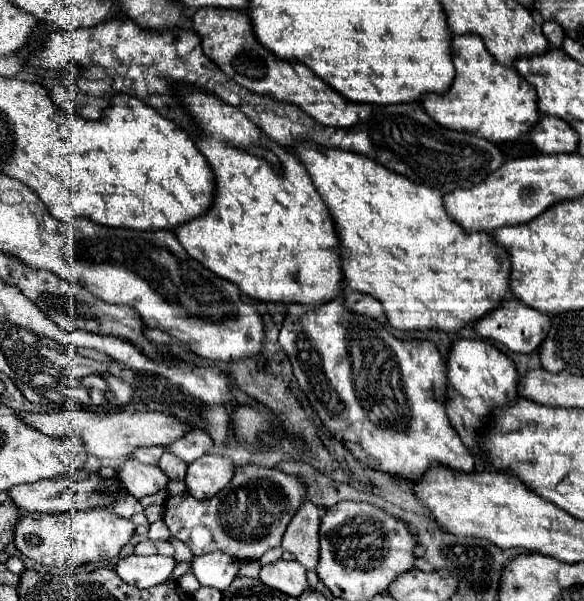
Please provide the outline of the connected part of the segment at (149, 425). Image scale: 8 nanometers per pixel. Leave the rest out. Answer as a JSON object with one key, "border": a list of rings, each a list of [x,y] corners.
{"border":[[[63,410],[51,414],[25,414],[25,422],[33,428],[41,430],[43,434],[65,438],[79,434],[83,444],[91,456],[103,460],[127,460],[137,448],[143,446],[171,446],[191,430],[189,424],[181,422],[177,416],[169,412],[109,412],[109,414],[95,414],[87,410]]]}

